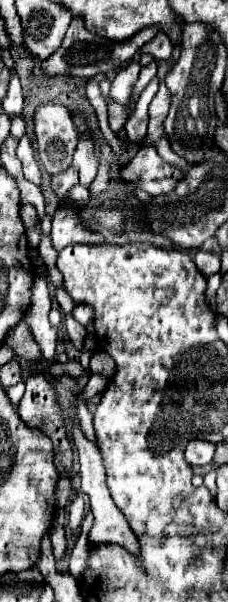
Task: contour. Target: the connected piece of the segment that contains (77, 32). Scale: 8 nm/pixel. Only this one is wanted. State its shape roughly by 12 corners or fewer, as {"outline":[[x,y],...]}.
{"outline":[[73,17],[45,77],[93,77],[121,67],[159,27],[113,43]]}

